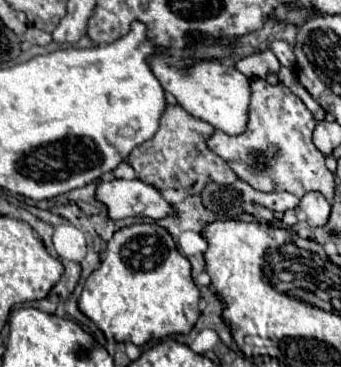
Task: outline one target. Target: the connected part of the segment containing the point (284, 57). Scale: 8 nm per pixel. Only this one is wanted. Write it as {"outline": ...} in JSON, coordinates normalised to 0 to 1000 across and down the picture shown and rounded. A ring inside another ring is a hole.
{"outline":[[[801,112],[795,134],[812,150],[824,177],[836,177],[836,183],[859,183],[865,177],[865,150],[859,150],[859,134],[848,128],[842,112]]]}

